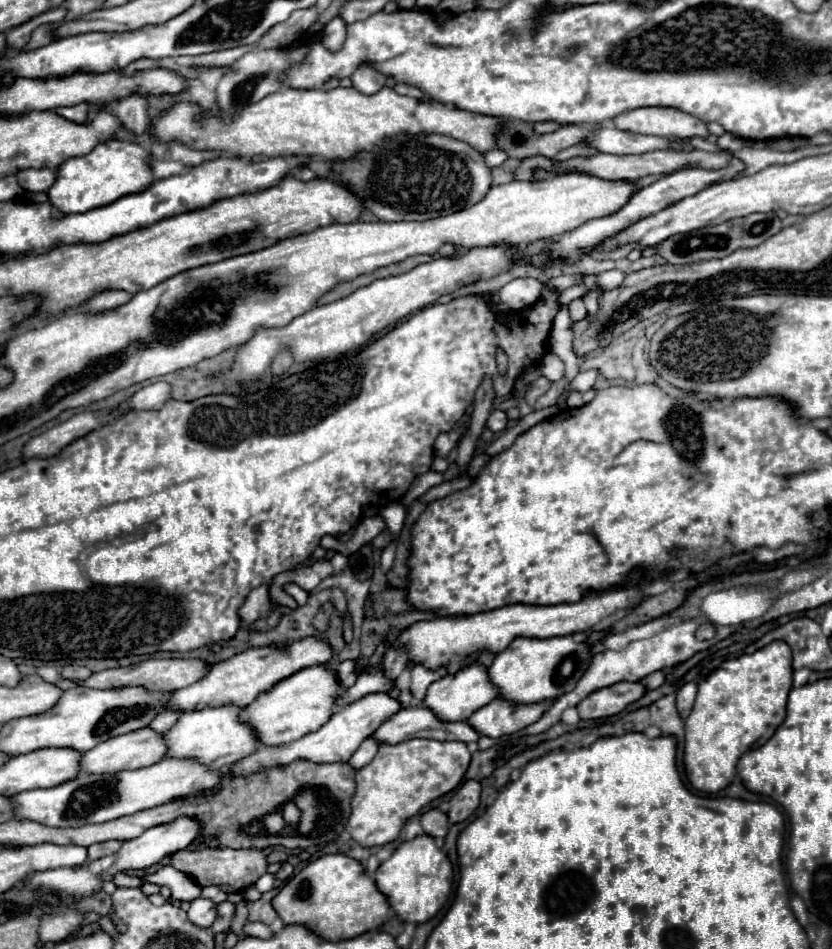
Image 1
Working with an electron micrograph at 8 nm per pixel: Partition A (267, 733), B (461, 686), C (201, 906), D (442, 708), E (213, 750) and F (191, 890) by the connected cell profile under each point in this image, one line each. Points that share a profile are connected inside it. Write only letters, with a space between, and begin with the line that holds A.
A
B D
C
E
F

